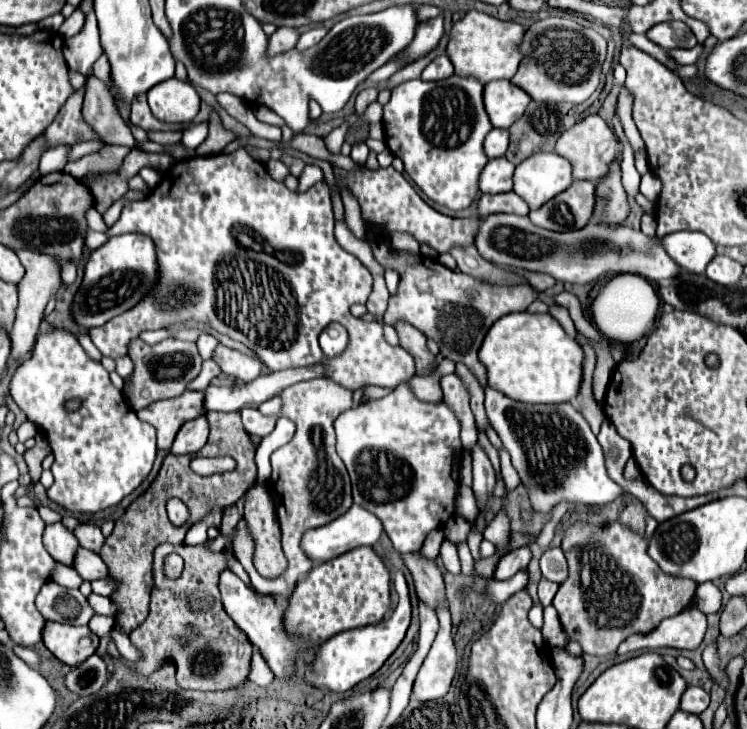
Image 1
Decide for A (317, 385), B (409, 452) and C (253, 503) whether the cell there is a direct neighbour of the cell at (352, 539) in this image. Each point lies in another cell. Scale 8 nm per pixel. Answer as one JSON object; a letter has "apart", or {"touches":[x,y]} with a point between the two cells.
{"A":{"touches":[319,526]},"B":{"touches":[372,513]},"C":"apart"}

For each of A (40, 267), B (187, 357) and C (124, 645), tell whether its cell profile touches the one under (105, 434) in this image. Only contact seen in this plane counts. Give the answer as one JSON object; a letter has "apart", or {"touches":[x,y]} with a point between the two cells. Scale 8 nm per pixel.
{"A":{"touches":[32,346]},"B":{"touches":[127,402]},"C":"apart"}

